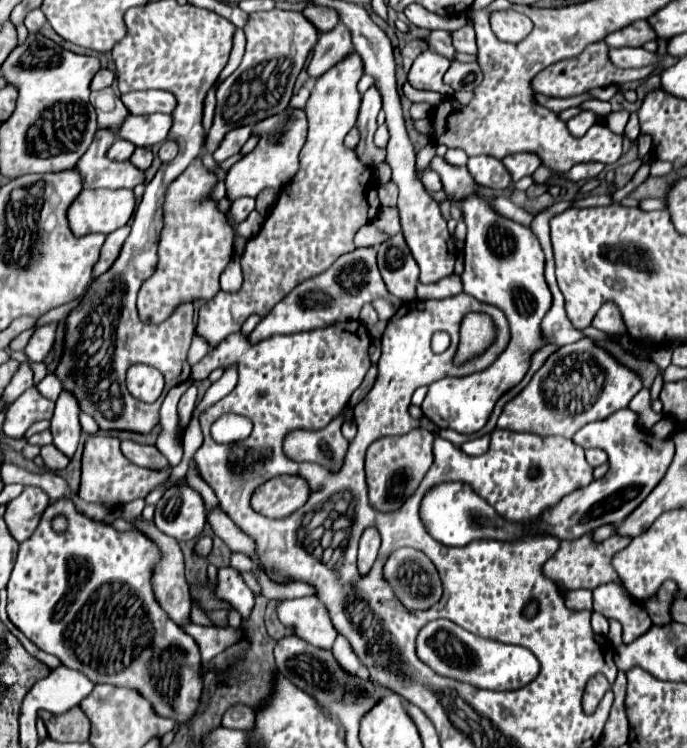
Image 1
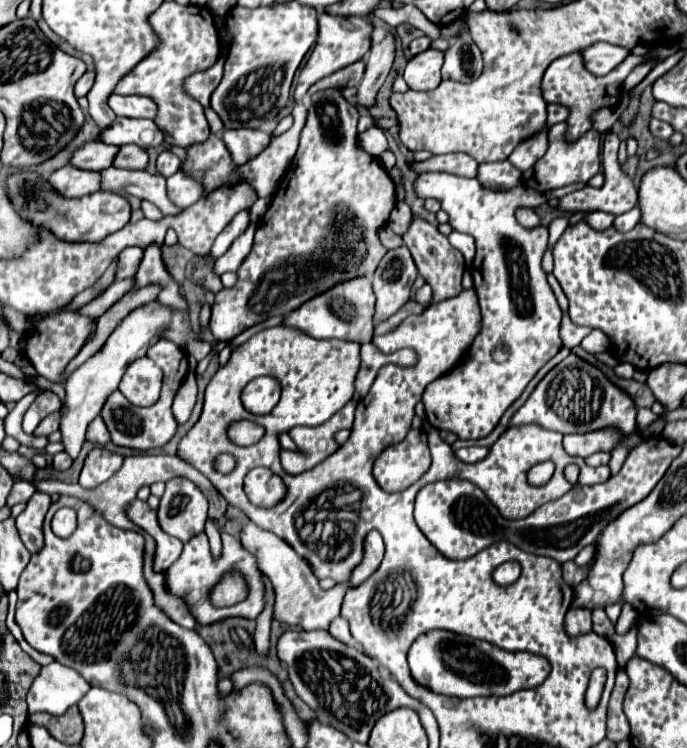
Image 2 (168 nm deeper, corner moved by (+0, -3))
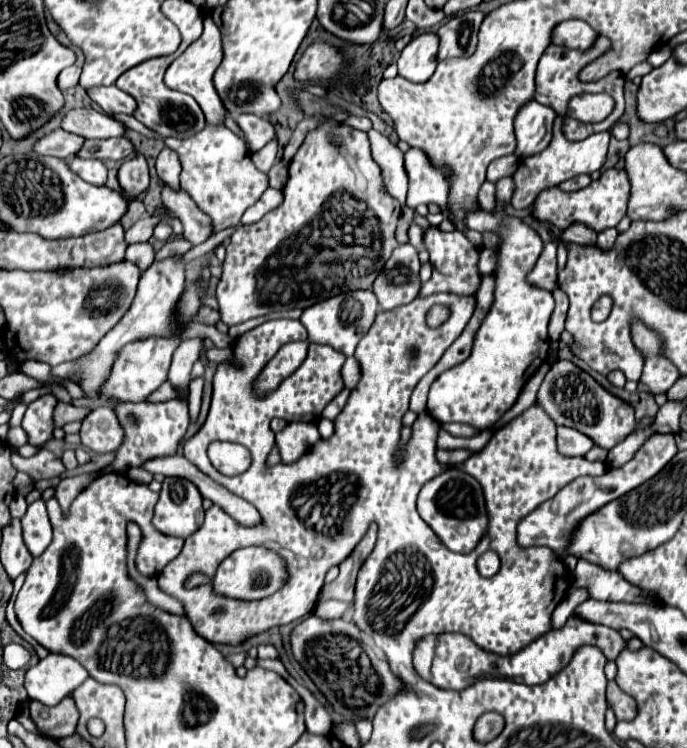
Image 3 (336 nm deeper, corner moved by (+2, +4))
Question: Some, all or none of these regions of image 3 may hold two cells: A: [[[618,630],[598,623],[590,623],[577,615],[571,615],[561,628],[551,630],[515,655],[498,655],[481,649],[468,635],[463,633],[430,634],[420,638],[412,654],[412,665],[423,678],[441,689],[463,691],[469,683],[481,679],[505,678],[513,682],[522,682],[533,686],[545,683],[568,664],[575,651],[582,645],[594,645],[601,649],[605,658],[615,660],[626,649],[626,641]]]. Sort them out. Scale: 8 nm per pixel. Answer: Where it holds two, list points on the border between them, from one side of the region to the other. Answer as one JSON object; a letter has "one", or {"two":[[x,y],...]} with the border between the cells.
{"A":"one"}

